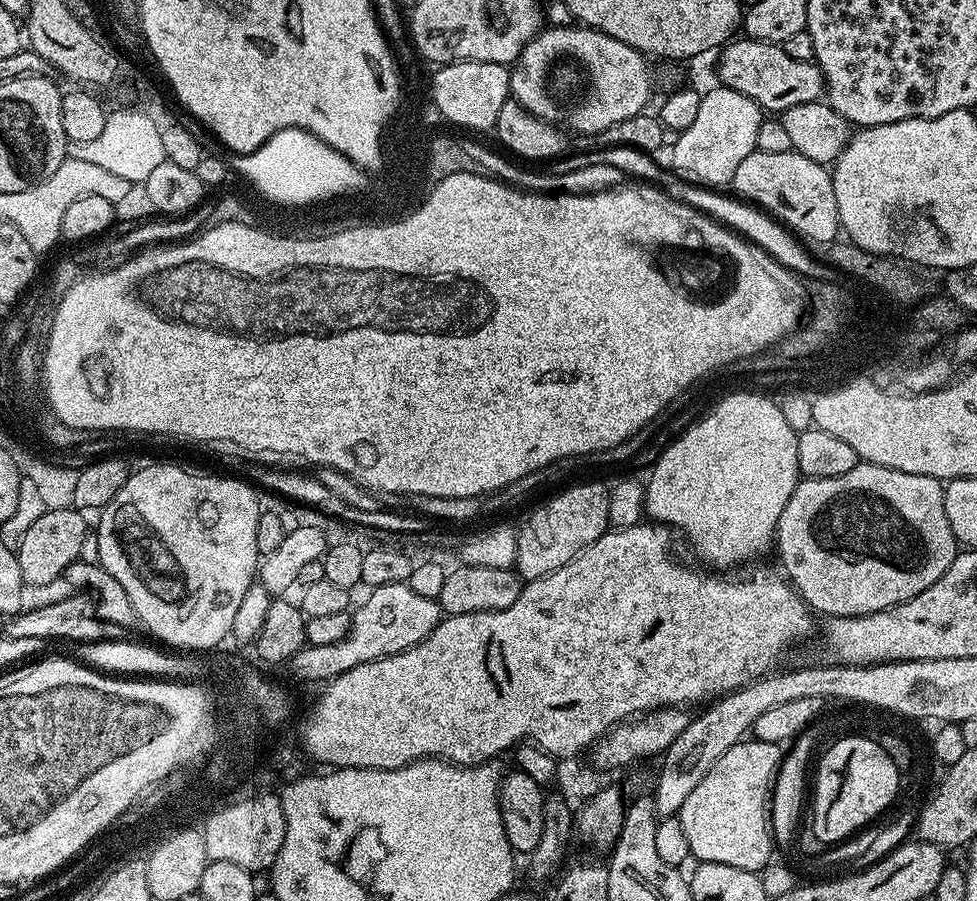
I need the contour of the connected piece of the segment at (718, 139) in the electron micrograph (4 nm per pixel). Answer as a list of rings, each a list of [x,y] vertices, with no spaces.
[[[723,86],[715,87],[701,95],[693,124],[680,132],[678,144],[670,149],[673,166],[700,186],[731,185],[734,170],[738,170],[742,158],[756,151],[758,126],[766,119],[762,109],[746,98],[746,94]]]

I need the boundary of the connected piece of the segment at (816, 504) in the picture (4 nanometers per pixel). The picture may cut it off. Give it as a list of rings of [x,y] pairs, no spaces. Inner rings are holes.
[[[858,462],[854,470],[846,470],[846,474],[838,474],[838,478],[804,478],[797,483],[794,494],[790,494],[790,502],[786,502],[786,510],[782,510],[782,518],[778,518],[775,551],[780,551],[780,560],[784,563],[787,579],[793,588],[800,593],[804,603],[813,613],[821,612],[824,618],[834,616],[865,616],[881,612],[887,608],[898,606],[926,590],[926,586],[934,586],[946,570],[954,562],[958,551],[958,541],[954,530],[950,530],[950,518],[946,518],[946,502],[944,501],[945,485],[933,476],[922,474],[906,474],[902,470],[894,470],[886,466]]]

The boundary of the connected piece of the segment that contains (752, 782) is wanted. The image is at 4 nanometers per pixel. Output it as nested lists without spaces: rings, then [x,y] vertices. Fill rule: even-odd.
[[[755,738],[736,743],[694,786],[690,798],[682,802],[678,819],[686,830],[692,856],[700,862],[722,862],[759,873],[773,859],[774,843],[770,827],[769,799],[773,777],[780,770],[781,745]]]

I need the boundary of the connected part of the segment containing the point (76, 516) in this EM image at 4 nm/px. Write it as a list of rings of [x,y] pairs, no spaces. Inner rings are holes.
[[[73,507],[45,509],[37,519],[29,521],[16,549],[19,573],[27,587],[46,586],[81,557],[84,543],[90,540],[90,524],[88,528],[84,516],[83,511]]]

